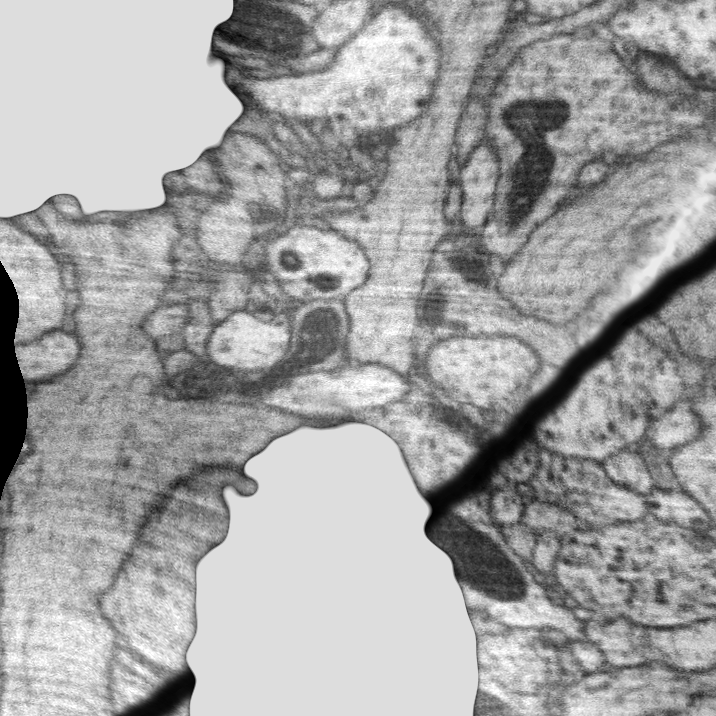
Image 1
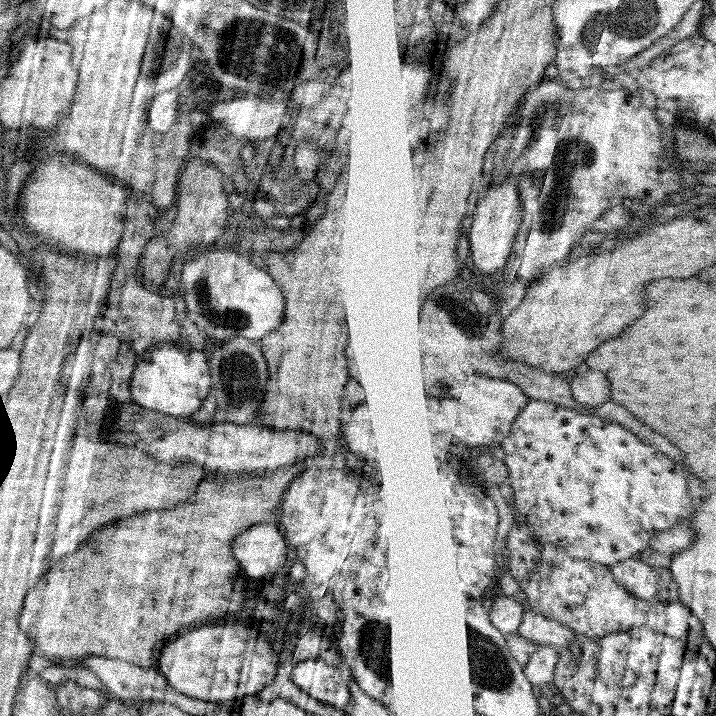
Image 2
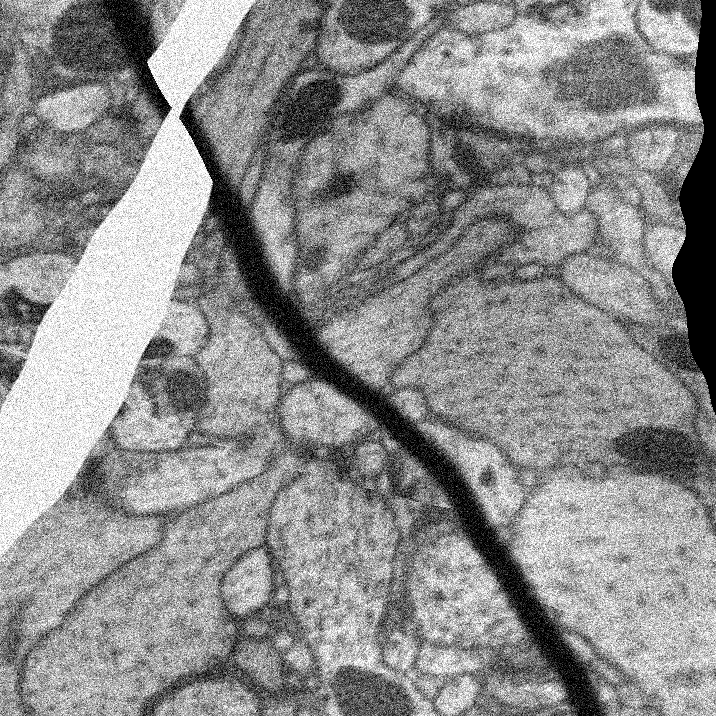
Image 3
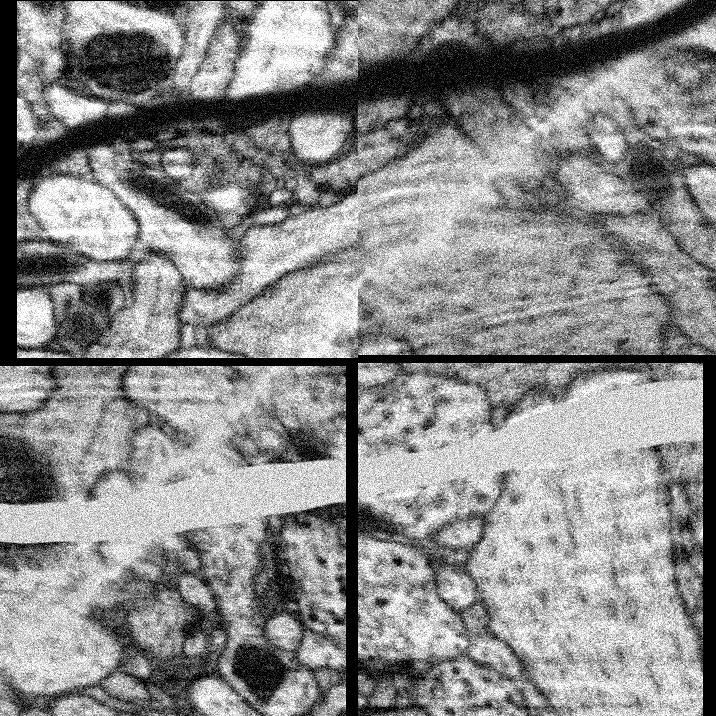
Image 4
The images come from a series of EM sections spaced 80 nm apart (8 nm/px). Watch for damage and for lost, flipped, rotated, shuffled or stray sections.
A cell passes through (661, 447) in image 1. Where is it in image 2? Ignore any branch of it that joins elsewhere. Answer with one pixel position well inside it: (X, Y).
(665, 545)

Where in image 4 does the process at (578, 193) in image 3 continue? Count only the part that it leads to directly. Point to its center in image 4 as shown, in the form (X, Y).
(606, 136)

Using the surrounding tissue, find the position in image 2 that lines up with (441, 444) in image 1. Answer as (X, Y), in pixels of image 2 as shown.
(357, 506)

